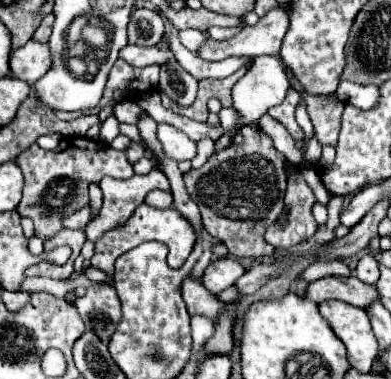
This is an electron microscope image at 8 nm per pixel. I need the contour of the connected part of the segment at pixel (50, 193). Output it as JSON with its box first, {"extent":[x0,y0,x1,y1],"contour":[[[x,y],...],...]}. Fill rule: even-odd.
{"extent":[17,137,133,281],"contour":[[[65,137],[61,141],[61,145],[53,151],[45,151],[37,143],[33,143],[25,151],[19,153],[17,163],[19,163],[23,177],[25,177],[23,199],[21,199],[19,209],[17,209],[19,215],[29,215],[33,219],[35,233],[41,239],[49,237],[45,241],[45,251],[51,251],[59,245],[69,245],[73,249],[73,255],[69,257],[69,261],[65,265],[55,267],[51,263],[39,263],[39,265],[29,267],[25,271],[25,275],[27,277],[45,276],[67,281],[73,275],[73,261],[77,259],[77,255],[85,243],[85,231],[83,229],[63,229],[61,219],[87,205],[87,187],[91,183],[99,185],[99,181],[105,175],[113,175],[113,177],[121,175],[121,179],[129,179],[129,177],[133,177],[133,167],[127,161],[127,155],[123,151],[115,151],[115,149],[105,147],[103,143],[91,141],[87,137]]]}

